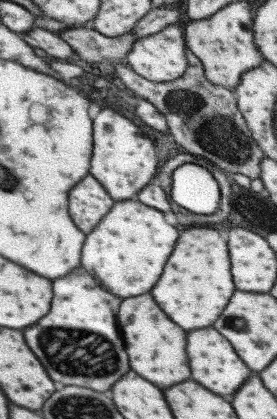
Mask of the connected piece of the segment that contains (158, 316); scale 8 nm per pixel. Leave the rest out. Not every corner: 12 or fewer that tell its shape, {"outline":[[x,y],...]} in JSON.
{"outline":[[149,293],[117,311],[129,367],[157,389],[189,379],[185,331]]}

